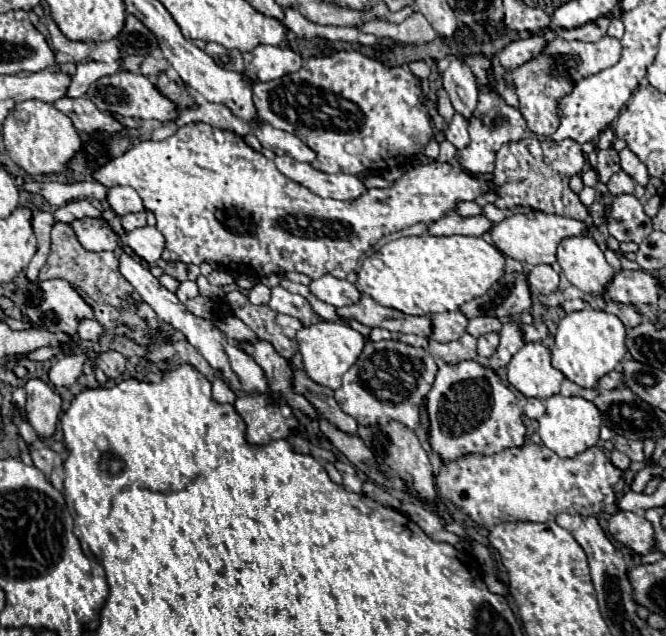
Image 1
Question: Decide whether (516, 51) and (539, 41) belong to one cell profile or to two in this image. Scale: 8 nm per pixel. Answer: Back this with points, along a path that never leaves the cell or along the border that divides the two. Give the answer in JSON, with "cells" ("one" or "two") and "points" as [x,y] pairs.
{"cells":"one","points":[[526,45]]}

